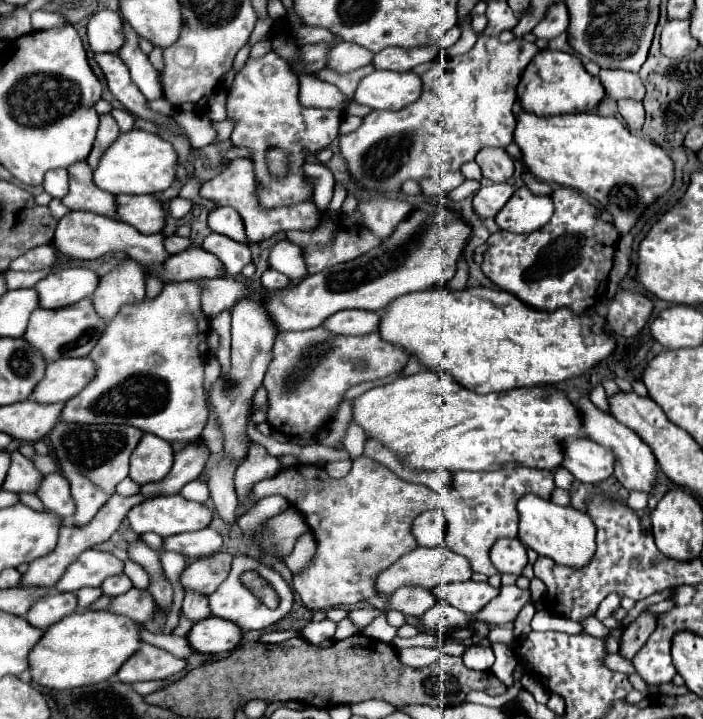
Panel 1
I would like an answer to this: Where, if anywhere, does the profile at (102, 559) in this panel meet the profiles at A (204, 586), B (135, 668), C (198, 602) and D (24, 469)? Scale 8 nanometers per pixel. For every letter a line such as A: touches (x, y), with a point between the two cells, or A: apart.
A: apart
B: apart
C: apart
D: apart

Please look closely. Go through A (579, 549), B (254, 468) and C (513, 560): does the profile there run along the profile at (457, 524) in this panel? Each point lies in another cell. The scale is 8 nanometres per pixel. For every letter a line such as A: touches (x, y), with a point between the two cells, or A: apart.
A: touches (518, 511)
B: apart
C: touches (494, 544)

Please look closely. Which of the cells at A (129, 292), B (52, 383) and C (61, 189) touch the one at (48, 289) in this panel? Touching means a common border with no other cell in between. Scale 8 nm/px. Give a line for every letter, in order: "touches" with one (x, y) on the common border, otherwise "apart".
A: touches (96, 286)
B: apart
C: apart

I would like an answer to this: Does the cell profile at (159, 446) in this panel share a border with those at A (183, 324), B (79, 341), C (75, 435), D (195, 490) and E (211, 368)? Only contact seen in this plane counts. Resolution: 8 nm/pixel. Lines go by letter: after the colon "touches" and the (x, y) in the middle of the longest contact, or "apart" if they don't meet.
A: touches (159, 437)
B: apart
C: touches (131, 453)
D: apart
E: apart

